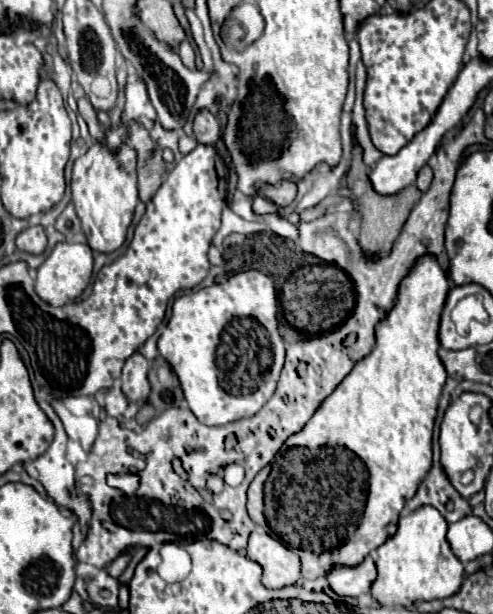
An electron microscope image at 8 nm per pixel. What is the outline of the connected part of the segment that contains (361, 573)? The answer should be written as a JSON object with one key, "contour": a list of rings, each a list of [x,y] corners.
{"contour":[[[366,556],[354,568],[332,568],[328,574],[330,588],[340,596],[368,594],[374,580],[376,580],[376,564],[372,556]]]}

